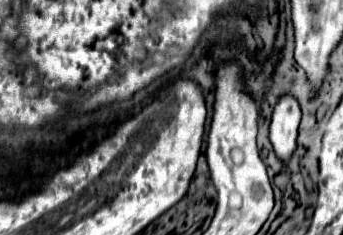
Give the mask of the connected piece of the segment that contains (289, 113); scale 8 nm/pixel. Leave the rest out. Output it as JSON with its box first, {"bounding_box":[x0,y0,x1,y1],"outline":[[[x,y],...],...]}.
{"bounding_box":[271,95,301,159],"outline":[[[281,95],[271,121],[271,143],[279,159],[289,159],[297,147],[297,127],[301,121],[301,109],[293,95]]]}

